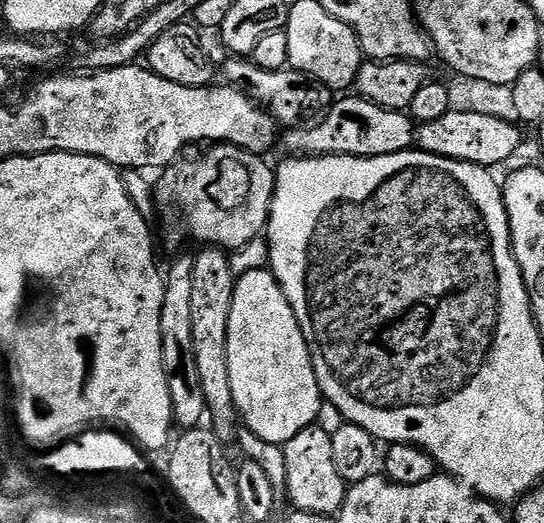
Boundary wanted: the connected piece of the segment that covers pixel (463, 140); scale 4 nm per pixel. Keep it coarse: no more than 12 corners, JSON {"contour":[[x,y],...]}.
{"contour":[[452,110],[422,123],[424,154],[496,168],[519,150],[520,127]]}

